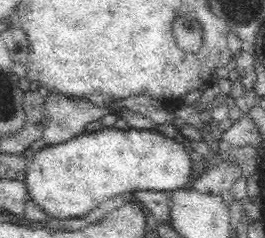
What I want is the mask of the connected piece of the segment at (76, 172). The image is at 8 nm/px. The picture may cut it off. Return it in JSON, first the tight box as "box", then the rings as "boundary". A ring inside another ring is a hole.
{"box":[25,127,193,218],"boundary":[[[106,127],[103,130],[87,132],[71,141],[57,145],[47,145],[34,152],[25,169],[26,191],[31,199],[47,216],[61,218],[85,218],[91,210],[99,208],[103,202],[129,193],[141,191],[173,192],[189,186],[193,157],[182,144],[167,138],[163,133],[151,133],[130,127],[128,130]]]}

